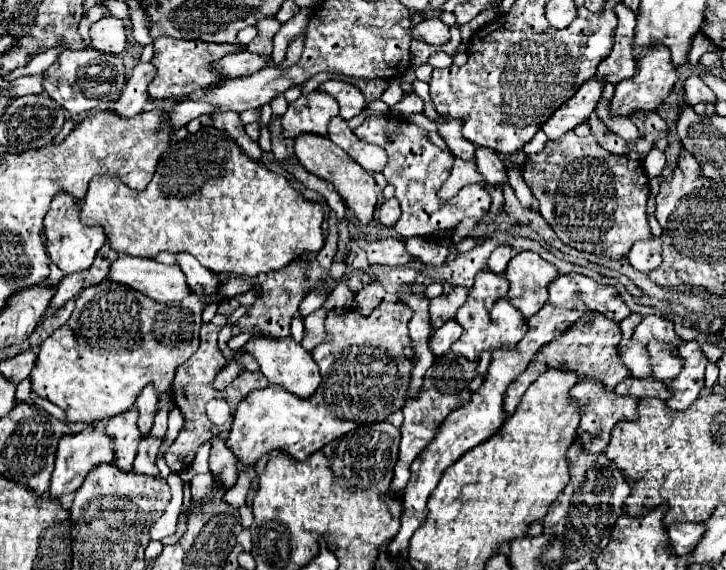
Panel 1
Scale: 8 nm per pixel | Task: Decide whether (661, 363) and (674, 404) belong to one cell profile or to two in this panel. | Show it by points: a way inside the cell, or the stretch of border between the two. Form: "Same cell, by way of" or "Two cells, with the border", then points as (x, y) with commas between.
Two cells, with the border (667, 383), (673, 380), (675, 376), (678, 376), (678, 373), (682, 370), (682, 358), (678, 355), (677, 348)

